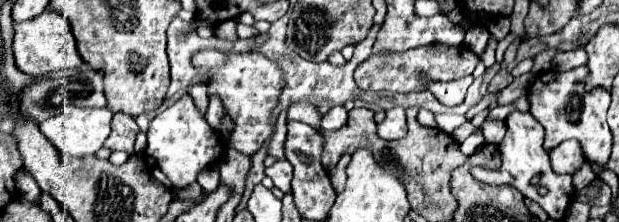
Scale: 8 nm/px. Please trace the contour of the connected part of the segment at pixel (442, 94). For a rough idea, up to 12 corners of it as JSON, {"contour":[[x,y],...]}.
{"contour":[[472,75],[456,81],[428,81],[440,103],[458,105],[464,101]]}

